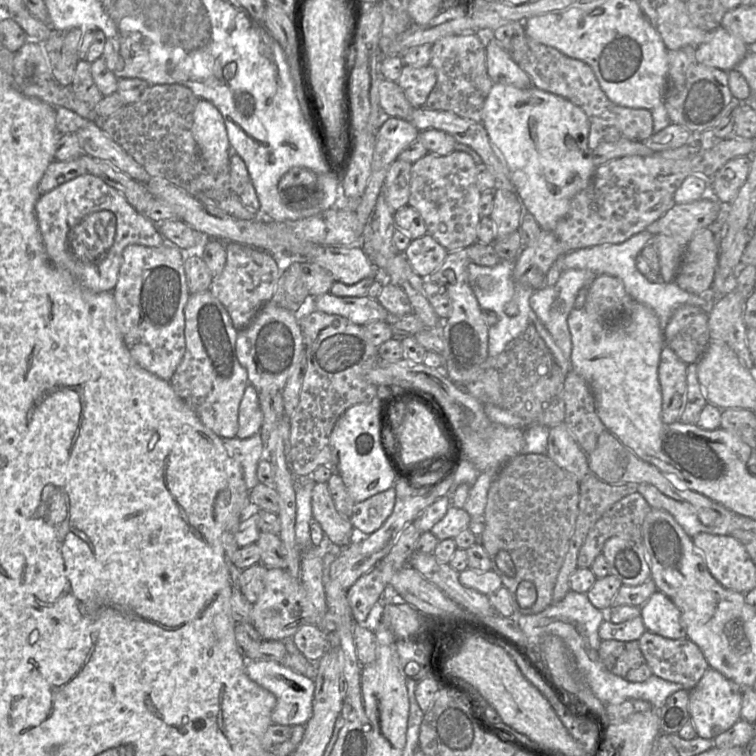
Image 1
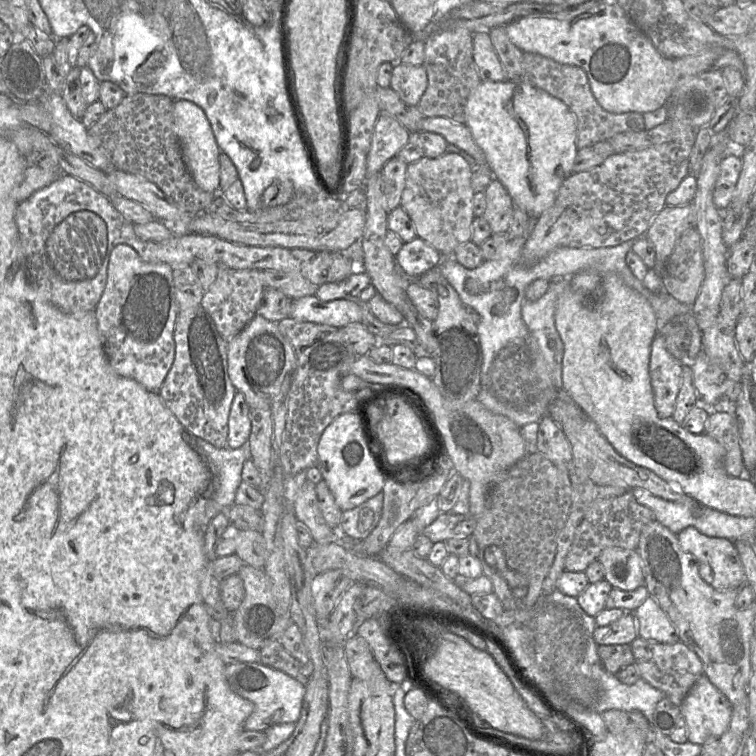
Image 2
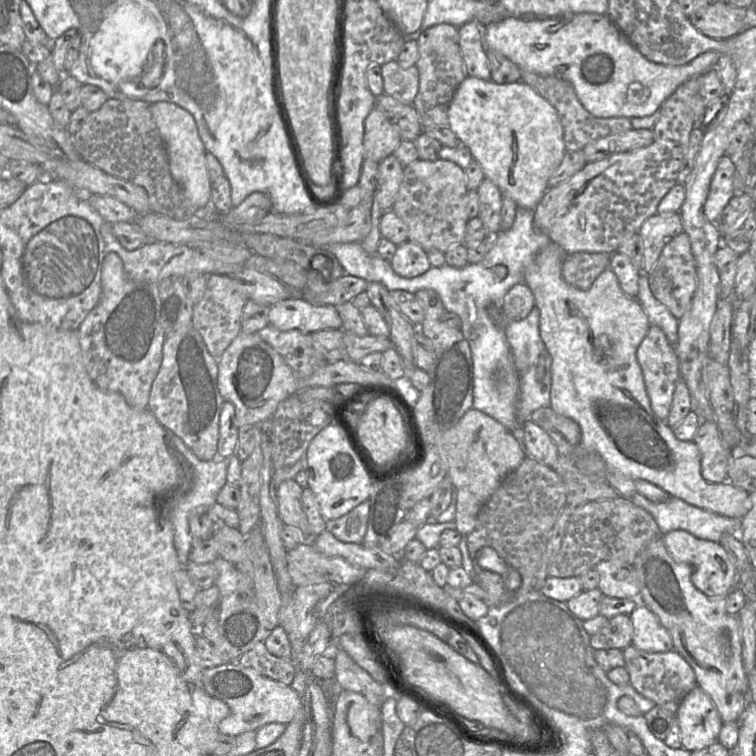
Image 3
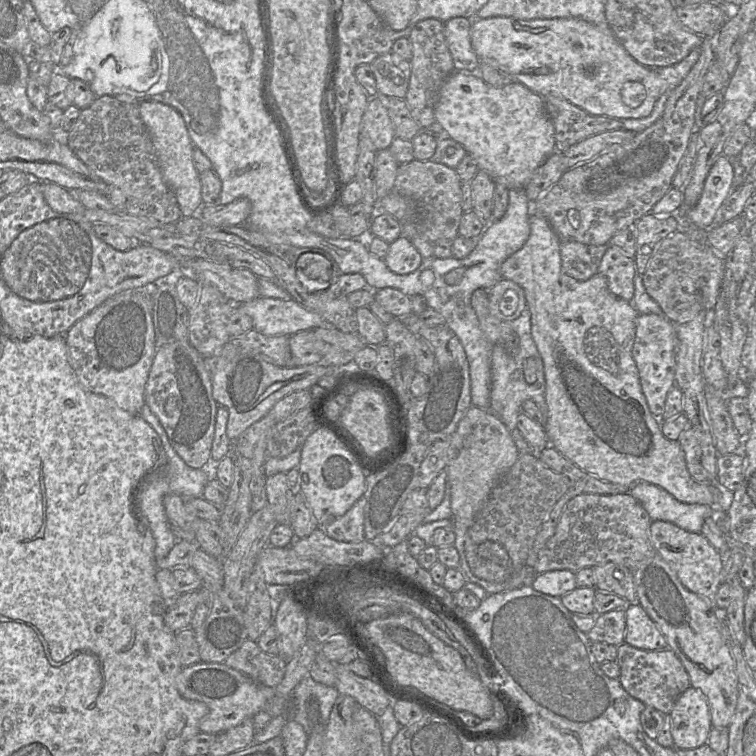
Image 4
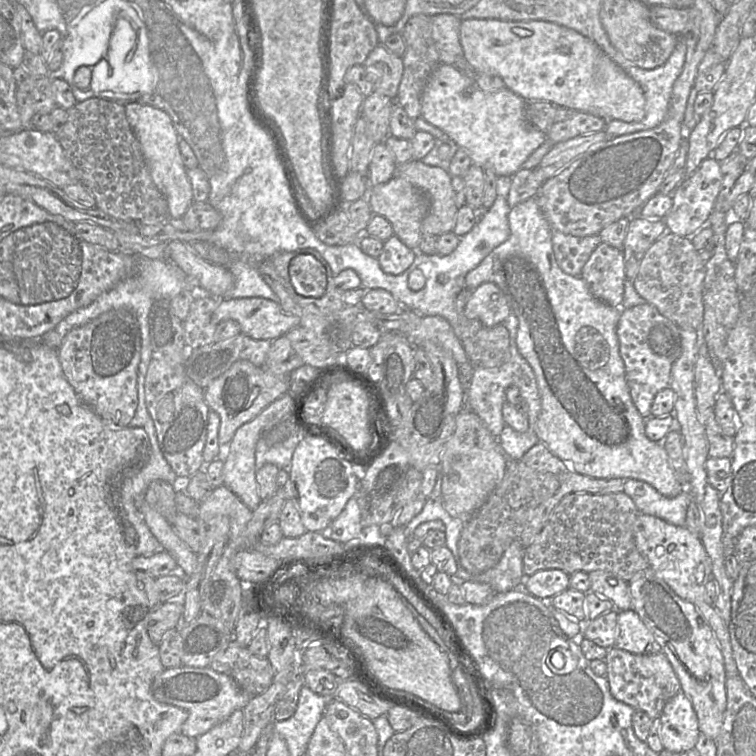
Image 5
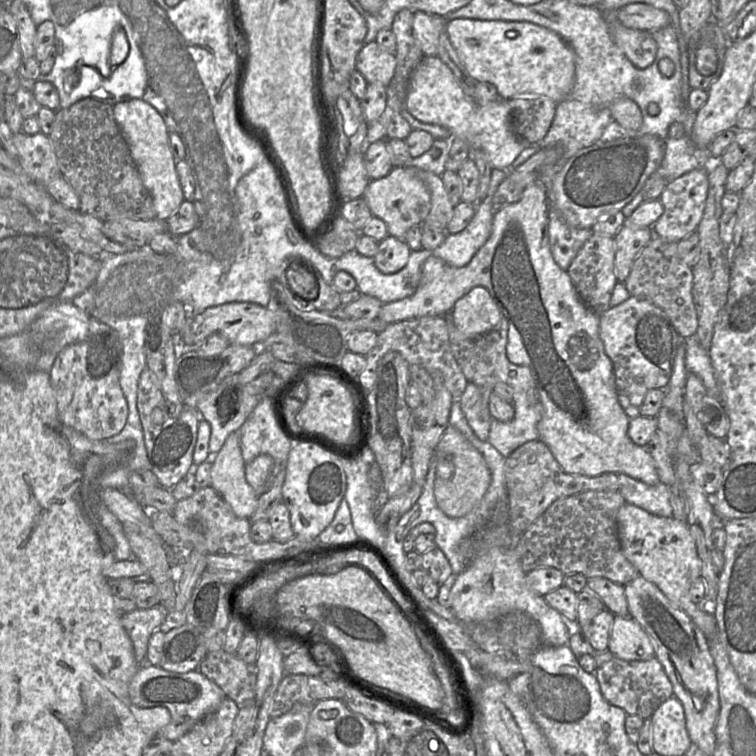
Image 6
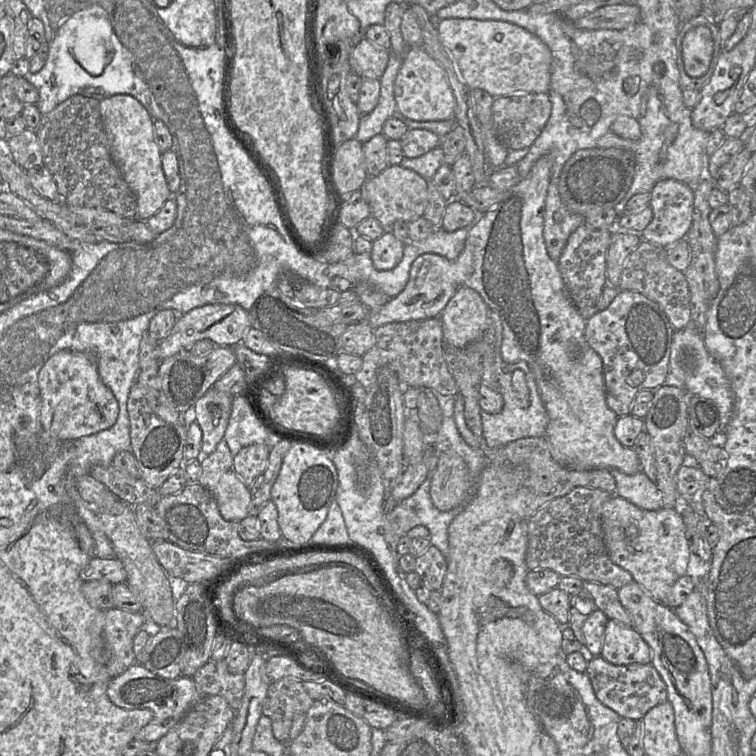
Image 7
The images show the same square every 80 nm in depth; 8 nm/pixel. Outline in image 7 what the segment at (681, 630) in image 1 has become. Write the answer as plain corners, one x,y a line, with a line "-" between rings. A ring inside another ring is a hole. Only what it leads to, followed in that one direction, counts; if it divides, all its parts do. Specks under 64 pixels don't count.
608,620
600,656
614,665
647,664
651,649
632,626

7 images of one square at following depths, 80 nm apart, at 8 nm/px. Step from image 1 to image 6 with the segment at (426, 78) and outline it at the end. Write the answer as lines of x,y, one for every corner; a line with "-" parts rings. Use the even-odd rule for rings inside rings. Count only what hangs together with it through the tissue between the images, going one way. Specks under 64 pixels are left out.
375,41
366,43
356,58
355,69
368,83
381,83
388,86
395,74
396,56
383,49

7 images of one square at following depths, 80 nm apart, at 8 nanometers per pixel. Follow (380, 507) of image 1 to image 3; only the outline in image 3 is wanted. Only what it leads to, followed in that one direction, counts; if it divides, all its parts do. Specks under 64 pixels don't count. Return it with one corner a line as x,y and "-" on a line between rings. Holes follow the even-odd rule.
364,501
347,514
327,522
326,531
338,540
350,543
362,543
367,531
369,501

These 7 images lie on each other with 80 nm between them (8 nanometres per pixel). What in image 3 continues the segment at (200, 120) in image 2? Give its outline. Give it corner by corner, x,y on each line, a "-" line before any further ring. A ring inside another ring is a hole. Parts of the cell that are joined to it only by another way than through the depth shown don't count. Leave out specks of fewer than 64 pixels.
164,101
151,103
151,113
166,147
172,177
182,187
189,201
198,210
205,210
211,203
212,181
206,165
207,150
193,115
172,102

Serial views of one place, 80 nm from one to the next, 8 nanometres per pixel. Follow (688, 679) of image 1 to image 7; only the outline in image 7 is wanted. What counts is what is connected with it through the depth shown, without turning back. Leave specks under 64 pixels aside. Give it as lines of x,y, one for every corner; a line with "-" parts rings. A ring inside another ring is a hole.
598,655
588,661
585,673
597,699
621,718
639,721
651,708
667,701
666,684
651,663
614,665

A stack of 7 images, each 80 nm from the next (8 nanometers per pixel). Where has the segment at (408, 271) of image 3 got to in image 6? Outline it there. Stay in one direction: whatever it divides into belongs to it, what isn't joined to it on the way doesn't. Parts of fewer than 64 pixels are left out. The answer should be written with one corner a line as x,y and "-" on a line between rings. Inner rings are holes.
388,235
379,242
378,252
373,259
380,272
393,274
407,264
411,252
404,240

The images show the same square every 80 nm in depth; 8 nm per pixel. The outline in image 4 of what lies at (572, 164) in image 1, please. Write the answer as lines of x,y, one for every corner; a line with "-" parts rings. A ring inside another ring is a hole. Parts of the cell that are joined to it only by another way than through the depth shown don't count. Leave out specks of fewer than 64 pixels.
455,70
445,81
434,109
436,122
449,138
464,147
495,183
508,189
522,189
534,172
556,151
555,129
542,96
531,91
519,82
496,88
488,85
479,73
466,73

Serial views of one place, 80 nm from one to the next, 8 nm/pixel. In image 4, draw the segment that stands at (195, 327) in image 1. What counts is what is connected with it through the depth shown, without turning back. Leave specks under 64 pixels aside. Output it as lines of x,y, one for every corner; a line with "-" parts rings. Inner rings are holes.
180,340
157,348
145,387
145,403
149,406
151,412
157,417
160,424
162,425
173,450
185,462
187,466
195,469
200,469
210,461
211,445
215,430
215,418
218,404
213,397
211,374
205,366
204,356
199,353
199,351
195,349
188,340

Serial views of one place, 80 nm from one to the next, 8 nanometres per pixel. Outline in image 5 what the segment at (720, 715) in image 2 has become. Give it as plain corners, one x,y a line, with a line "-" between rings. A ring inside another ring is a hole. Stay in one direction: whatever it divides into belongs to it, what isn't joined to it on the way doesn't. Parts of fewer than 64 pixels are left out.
679,692
666,703
661,715
655,719
654,731
667,751
680,753
695,748
701,732
693,705
683,692

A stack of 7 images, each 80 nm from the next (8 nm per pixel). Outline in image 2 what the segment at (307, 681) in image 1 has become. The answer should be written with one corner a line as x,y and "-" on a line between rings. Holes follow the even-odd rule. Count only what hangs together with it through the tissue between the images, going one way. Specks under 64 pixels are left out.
237,662
224,668
224,678
236,694
253,704
244,731
265,731
283,723
296,723
301,715
306,683
259,662

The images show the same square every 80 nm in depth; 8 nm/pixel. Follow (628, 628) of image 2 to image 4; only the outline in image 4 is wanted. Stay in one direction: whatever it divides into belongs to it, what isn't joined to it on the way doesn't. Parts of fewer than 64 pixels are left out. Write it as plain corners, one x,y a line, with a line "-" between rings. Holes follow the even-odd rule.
616,609
600,615
594,627
587,632
587,636
591,642
618,646
624,643
625,630
625,609

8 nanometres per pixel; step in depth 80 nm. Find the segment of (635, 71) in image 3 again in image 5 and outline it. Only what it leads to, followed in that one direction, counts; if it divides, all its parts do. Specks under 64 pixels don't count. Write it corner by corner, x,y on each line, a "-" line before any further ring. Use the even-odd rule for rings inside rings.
464,19
460,43
467,64
476,73
500,76
505,88
526,101
548,101
606,120
640,122
646,115
641,86
593,41
552,22

